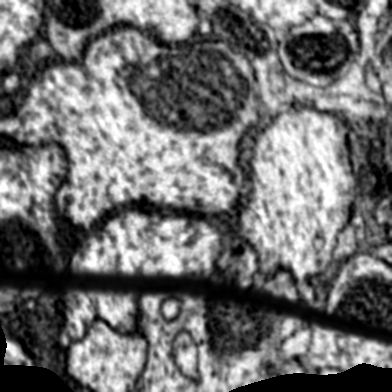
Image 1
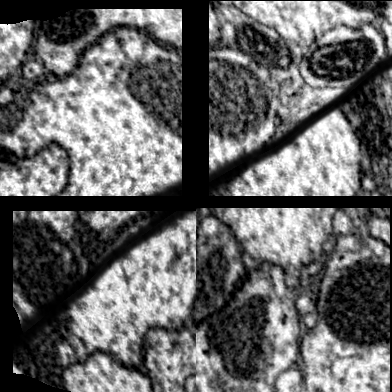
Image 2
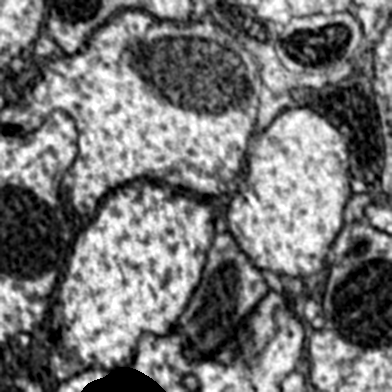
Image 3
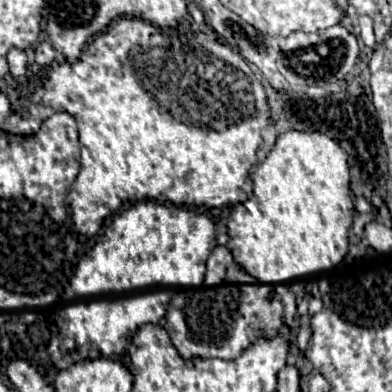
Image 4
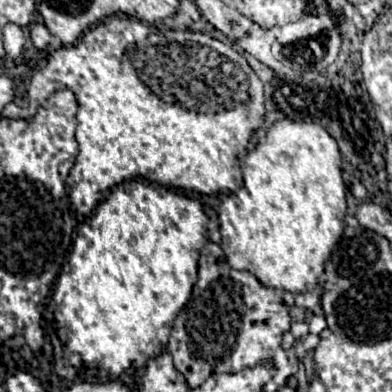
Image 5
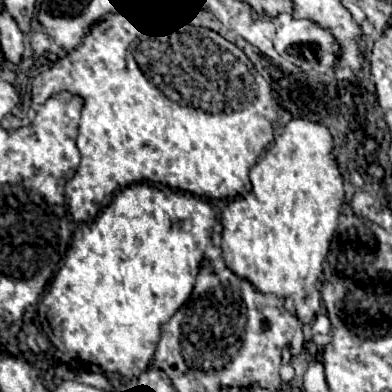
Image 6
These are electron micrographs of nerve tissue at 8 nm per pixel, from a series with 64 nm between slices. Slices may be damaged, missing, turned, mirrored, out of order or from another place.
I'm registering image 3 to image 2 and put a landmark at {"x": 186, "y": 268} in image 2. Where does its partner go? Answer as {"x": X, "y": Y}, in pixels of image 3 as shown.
{"x": 184, "y": 273}

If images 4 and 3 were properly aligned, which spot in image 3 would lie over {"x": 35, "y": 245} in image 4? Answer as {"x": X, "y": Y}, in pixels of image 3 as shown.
{"x": 32, "y": 228}

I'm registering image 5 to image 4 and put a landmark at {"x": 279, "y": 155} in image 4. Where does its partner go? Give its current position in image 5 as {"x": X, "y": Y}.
{"x": 268, "y": 139}

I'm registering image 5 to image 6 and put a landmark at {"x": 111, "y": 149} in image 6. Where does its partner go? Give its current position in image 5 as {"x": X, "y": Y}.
{"x": 108, "y": 145}

